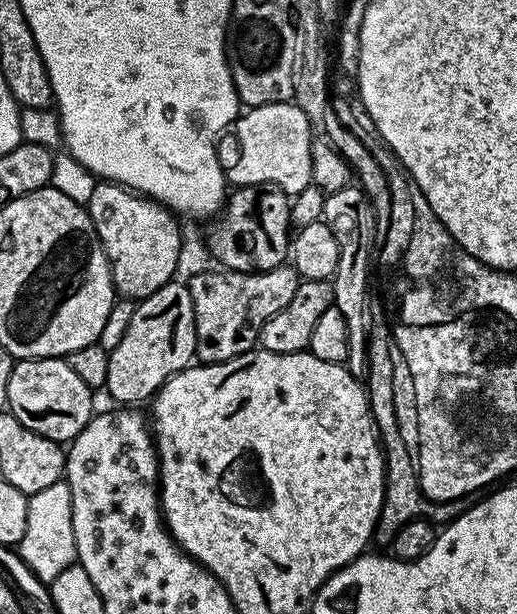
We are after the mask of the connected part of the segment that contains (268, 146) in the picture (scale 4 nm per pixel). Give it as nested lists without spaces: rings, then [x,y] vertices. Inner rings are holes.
[[[290,101],[247,108],[232,126],[238,136],[238,162],[229,166],[231,186],[279,185],[287,195],[304,191],[312,183],[312,143],[314,137],[308,115]]]

